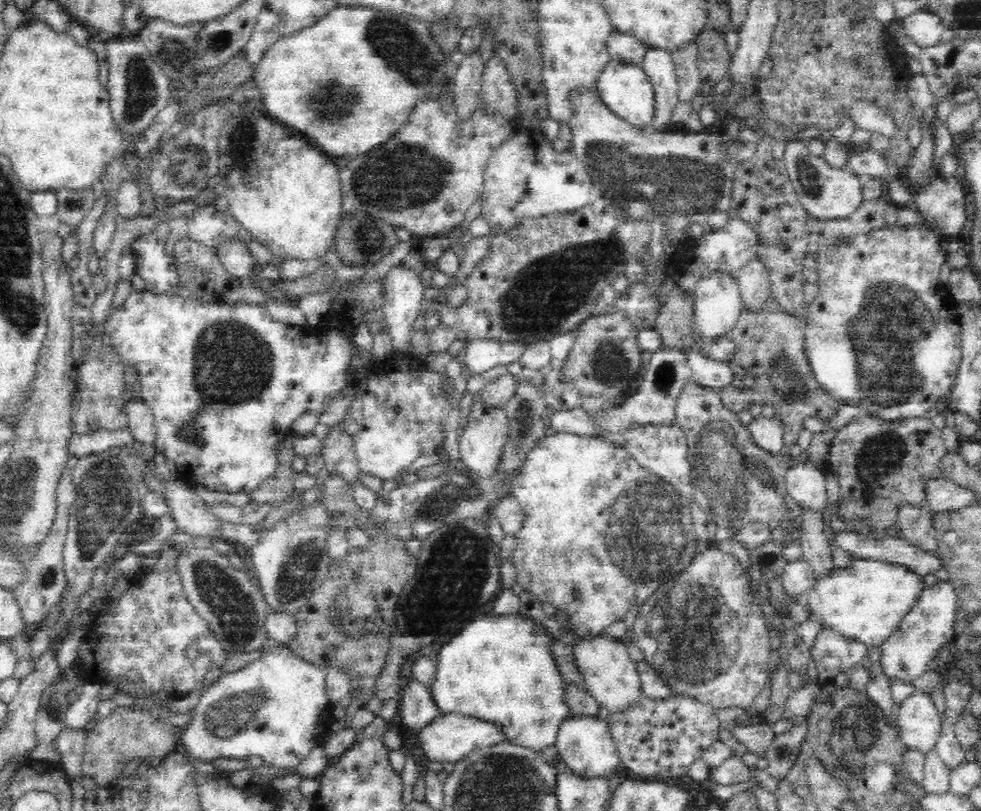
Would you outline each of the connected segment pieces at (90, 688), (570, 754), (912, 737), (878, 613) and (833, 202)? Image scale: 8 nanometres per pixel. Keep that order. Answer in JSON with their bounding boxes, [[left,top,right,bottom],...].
[[66,680,104,727],[552,714,619,774],[893,688,940,749],[797,558,922,645],[782,142,863,222]]

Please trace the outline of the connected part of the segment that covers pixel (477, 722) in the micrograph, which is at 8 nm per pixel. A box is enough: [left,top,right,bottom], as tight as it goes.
[421,715,514,763]

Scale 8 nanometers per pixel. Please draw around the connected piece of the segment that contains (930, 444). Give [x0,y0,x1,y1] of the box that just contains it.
[823,411,948,530]

